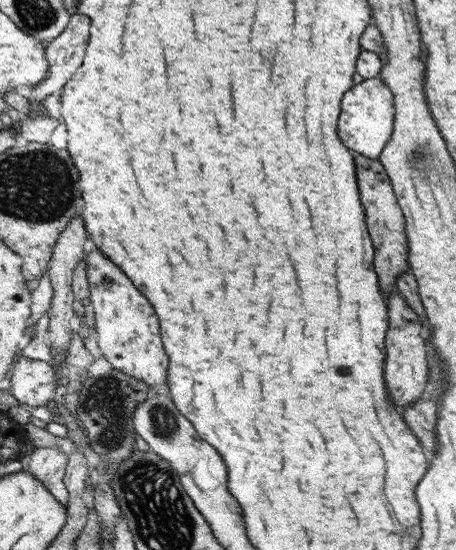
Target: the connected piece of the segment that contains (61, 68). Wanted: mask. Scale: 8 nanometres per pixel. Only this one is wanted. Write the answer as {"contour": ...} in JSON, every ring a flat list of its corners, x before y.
{"contour":[[71,16,63,33,44,48,49,73,43,81,31,87,31,99,43,103,49,94,61,92,67,81,79,69,88,44,91,22,85,16]]}

